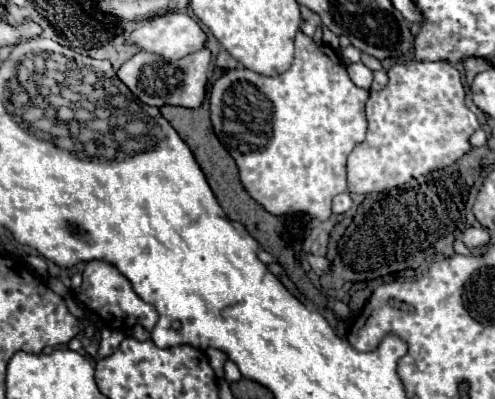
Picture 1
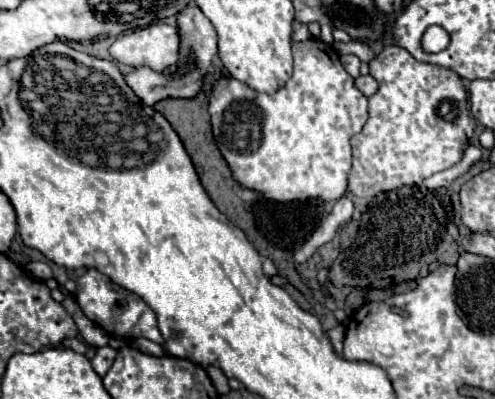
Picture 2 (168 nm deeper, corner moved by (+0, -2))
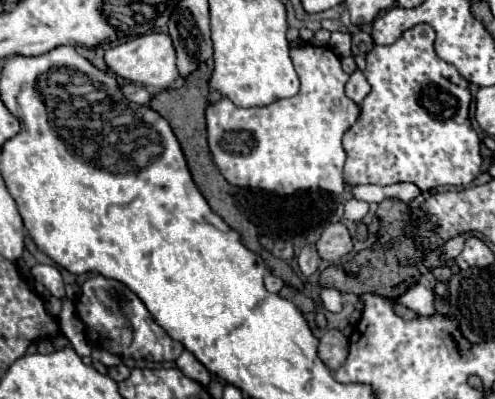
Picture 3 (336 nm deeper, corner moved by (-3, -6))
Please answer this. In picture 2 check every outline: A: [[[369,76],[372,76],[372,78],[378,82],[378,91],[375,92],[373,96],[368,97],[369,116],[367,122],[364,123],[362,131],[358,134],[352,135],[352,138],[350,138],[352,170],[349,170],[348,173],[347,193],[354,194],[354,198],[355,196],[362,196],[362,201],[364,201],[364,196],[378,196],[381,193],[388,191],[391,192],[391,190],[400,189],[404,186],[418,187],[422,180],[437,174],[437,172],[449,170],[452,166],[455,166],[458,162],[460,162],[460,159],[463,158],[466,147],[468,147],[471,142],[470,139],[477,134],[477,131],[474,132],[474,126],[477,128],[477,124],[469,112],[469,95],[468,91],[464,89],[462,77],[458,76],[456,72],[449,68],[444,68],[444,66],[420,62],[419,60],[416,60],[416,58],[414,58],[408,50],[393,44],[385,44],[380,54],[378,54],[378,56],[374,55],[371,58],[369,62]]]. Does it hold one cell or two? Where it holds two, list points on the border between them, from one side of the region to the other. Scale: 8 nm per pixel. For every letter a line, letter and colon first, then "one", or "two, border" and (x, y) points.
A: one

